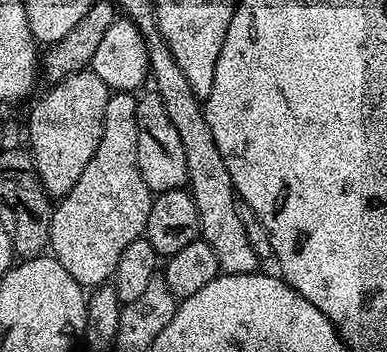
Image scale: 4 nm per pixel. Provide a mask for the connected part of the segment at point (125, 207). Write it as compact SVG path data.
M111 92L108 107L104 111L104 127L96 155L88 159L84 175L76 179L76 187L72 187L72 191L68 191L68 195L53 206L50 214L49 252L58 260L60 267L64 267L64 271L68 271L68 275L72 275L72 279L76 279L76 283L83 287L107 284L120 263L120 255L124 255L124 247L128 247L128 243L143 236L146 231L152 194L140 175L136 159L137 106L138 97L134 93Z

